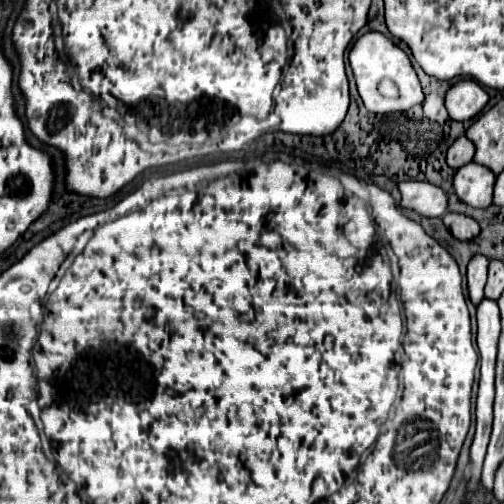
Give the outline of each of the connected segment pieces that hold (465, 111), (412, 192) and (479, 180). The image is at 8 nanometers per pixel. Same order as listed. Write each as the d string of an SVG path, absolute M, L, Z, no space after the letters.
M460 80L446 94L446 110L452 120L468 122L476 118L488 104L488 94L474 80Z
M408 180L398 184L400 194L402 194L402 208L410 208L426 218L438 218L446 214L448 206L448 196L440 186L434 186L430 182L418 182L418 180Z
M470 162L454 174L454 192L472 208L488 208L492 204L494 180L496 176L486 166Z

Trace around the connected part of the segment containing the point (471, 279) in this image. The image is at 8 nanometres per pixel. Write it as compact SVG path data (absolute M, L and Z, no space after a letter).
M474 256L468 264L468 296L474 306L478 306L484 298L484 286L486 286L486 274L488 274L488 260L484 256Z

